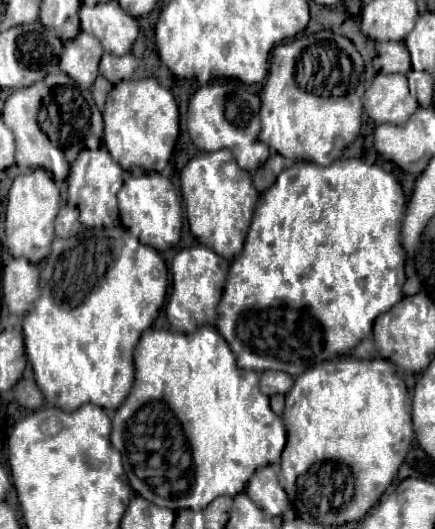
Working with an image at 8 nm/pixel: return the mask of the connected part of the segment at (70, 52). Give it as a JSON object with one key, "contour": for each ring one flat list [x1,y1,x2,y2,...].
{"contour":[[80,32,74,40,64,44,64,52,60,56,60,70,66,72,78,86,92,86,98,76,98,62,102,58,102,46,98,38,92,34]]}

